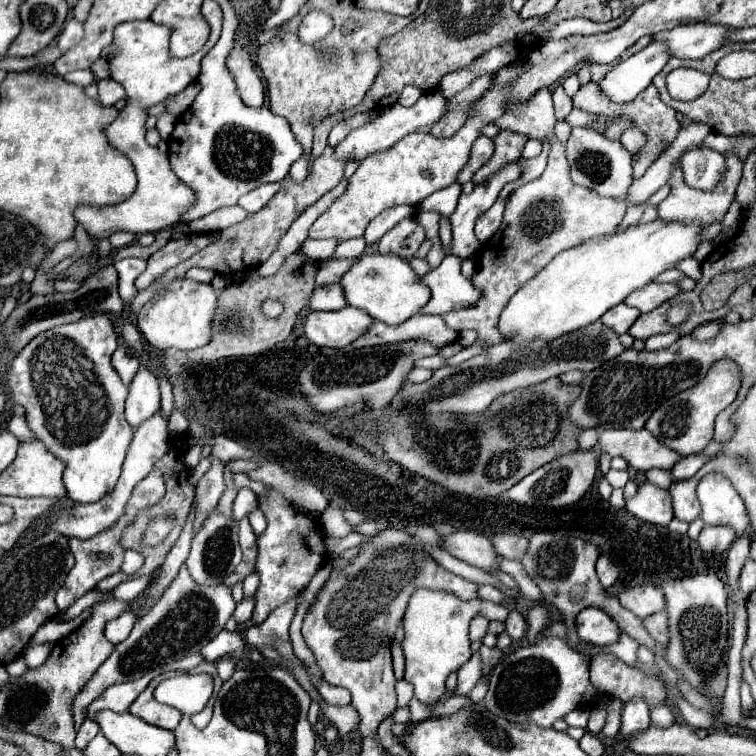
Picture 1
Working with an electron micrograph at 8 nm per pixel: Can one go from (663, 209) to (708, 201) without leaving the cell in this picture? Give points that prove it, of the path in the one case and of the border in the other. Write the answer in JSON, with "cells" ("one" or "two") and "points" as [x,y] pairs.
{"cells":"one","points":[[686,209]]}

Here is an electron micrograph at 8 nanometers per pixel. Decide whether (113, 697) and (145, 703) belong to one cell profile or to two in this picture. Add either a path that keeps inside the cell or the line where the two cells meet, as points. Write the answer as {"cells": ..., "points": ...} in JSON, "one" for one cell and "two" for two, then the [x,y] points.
{"cells":"two","points":[[129,711],[136,698],[140,696],[146,689],[146,686],[160,672]]}

